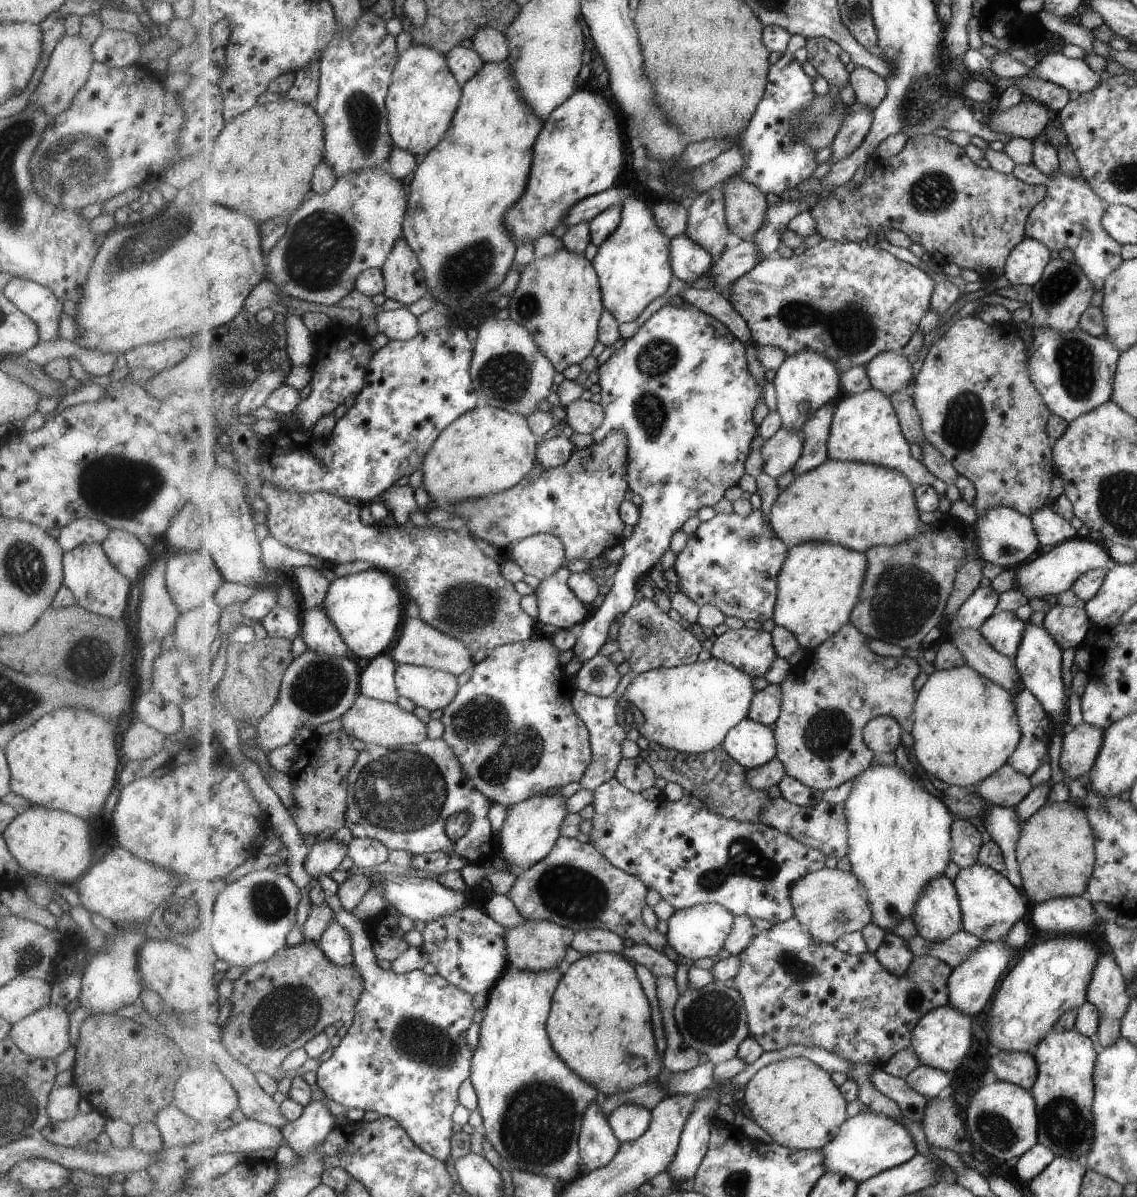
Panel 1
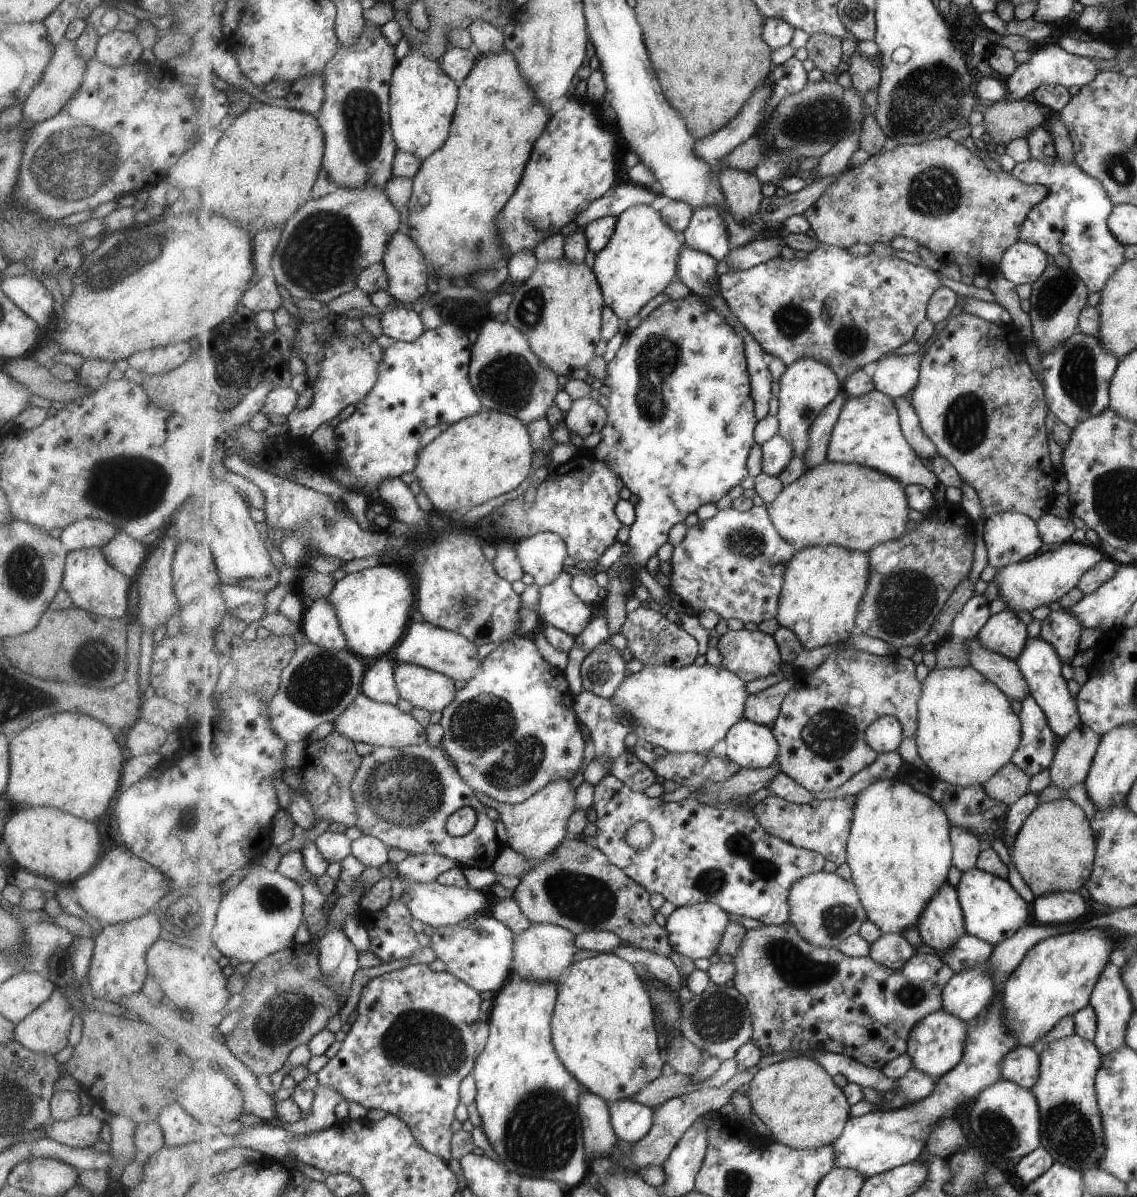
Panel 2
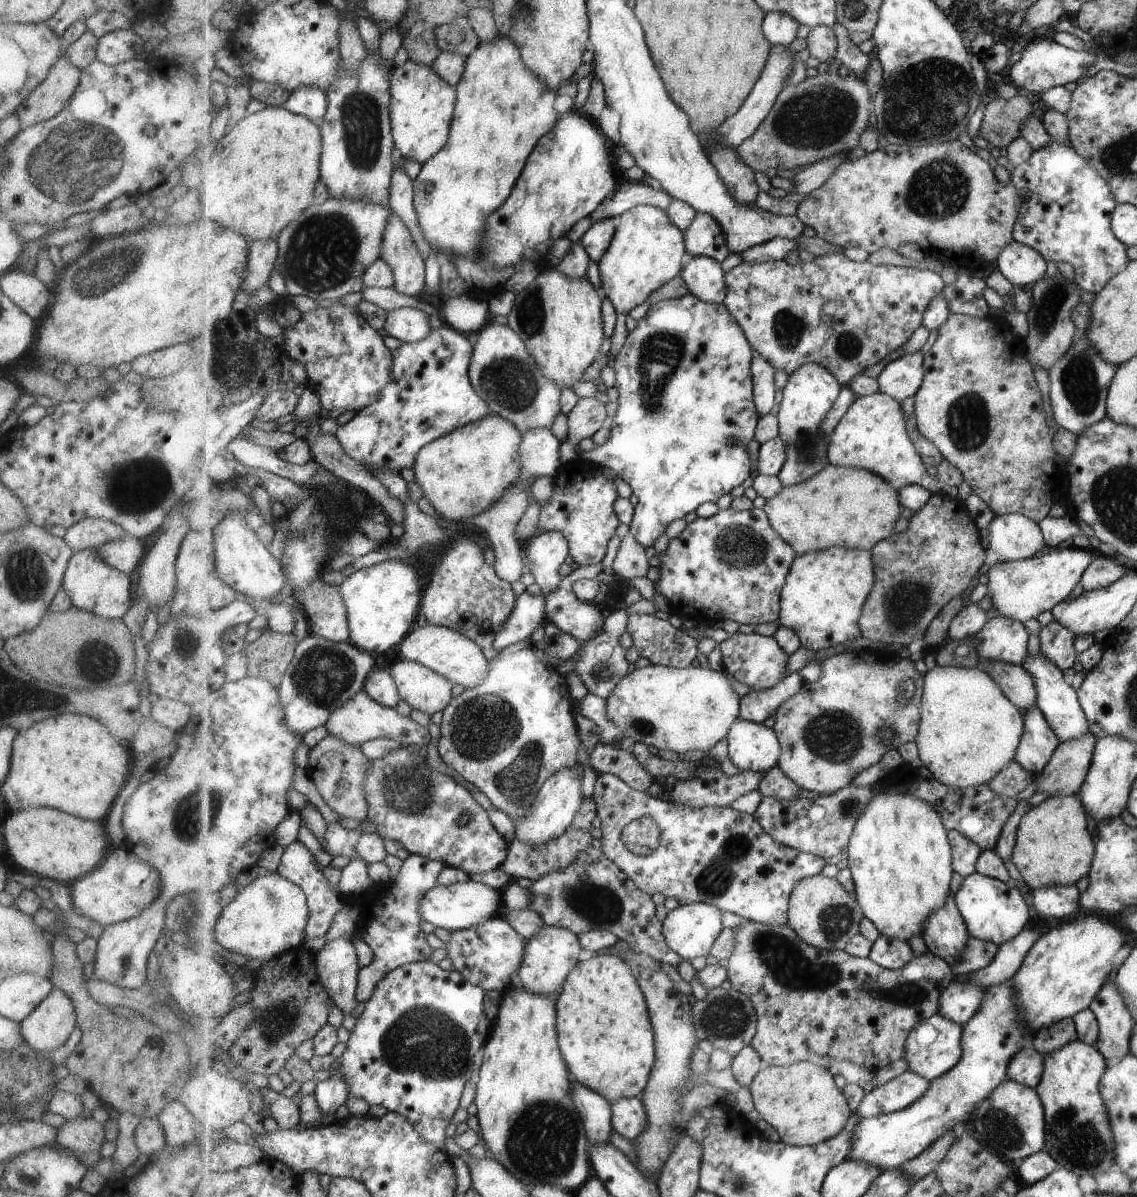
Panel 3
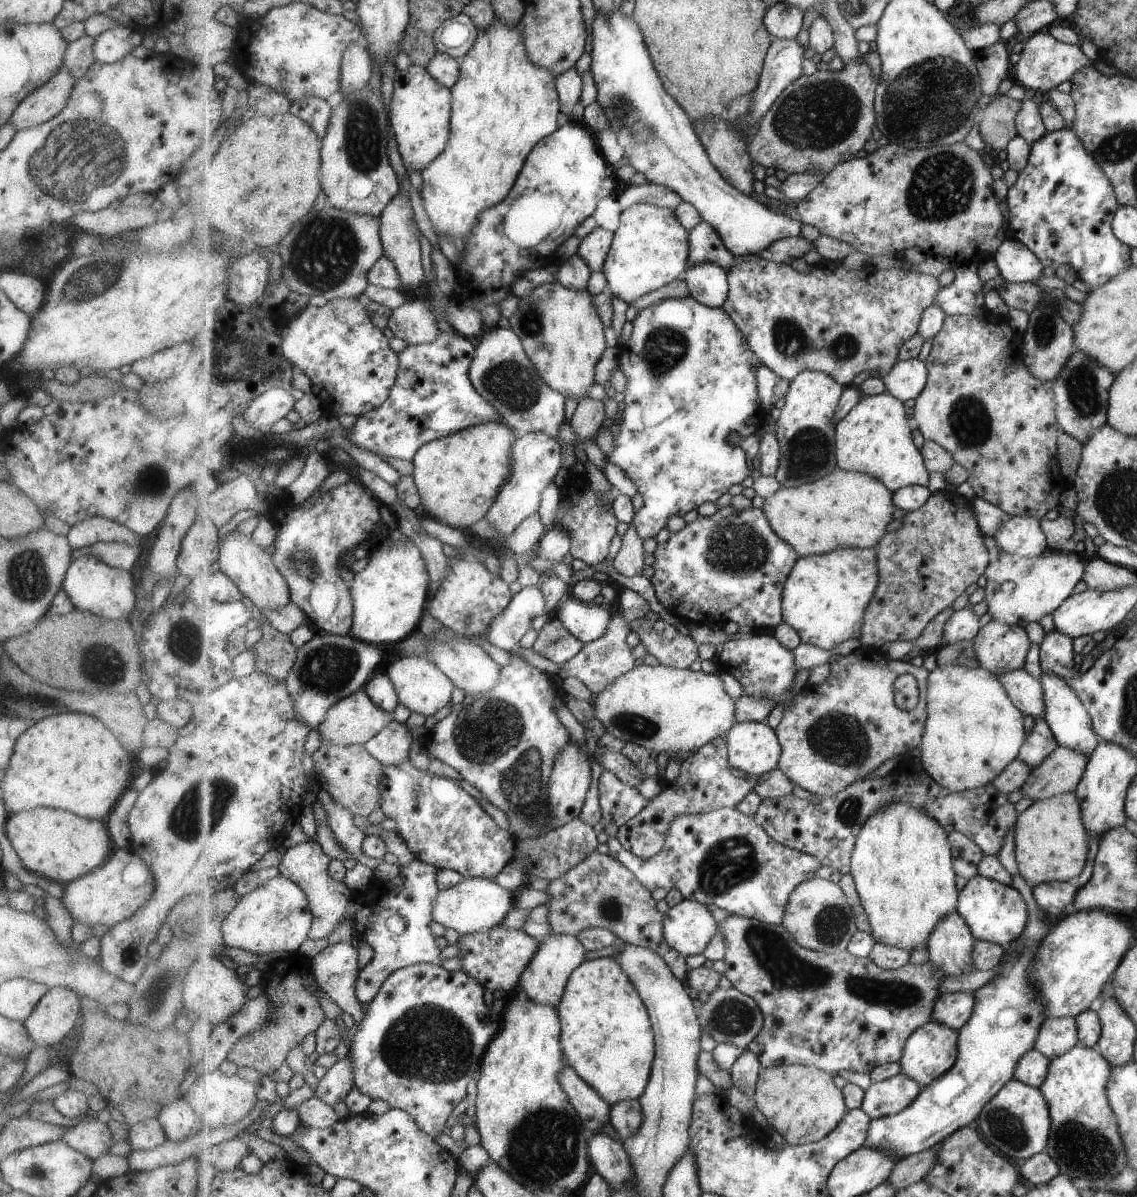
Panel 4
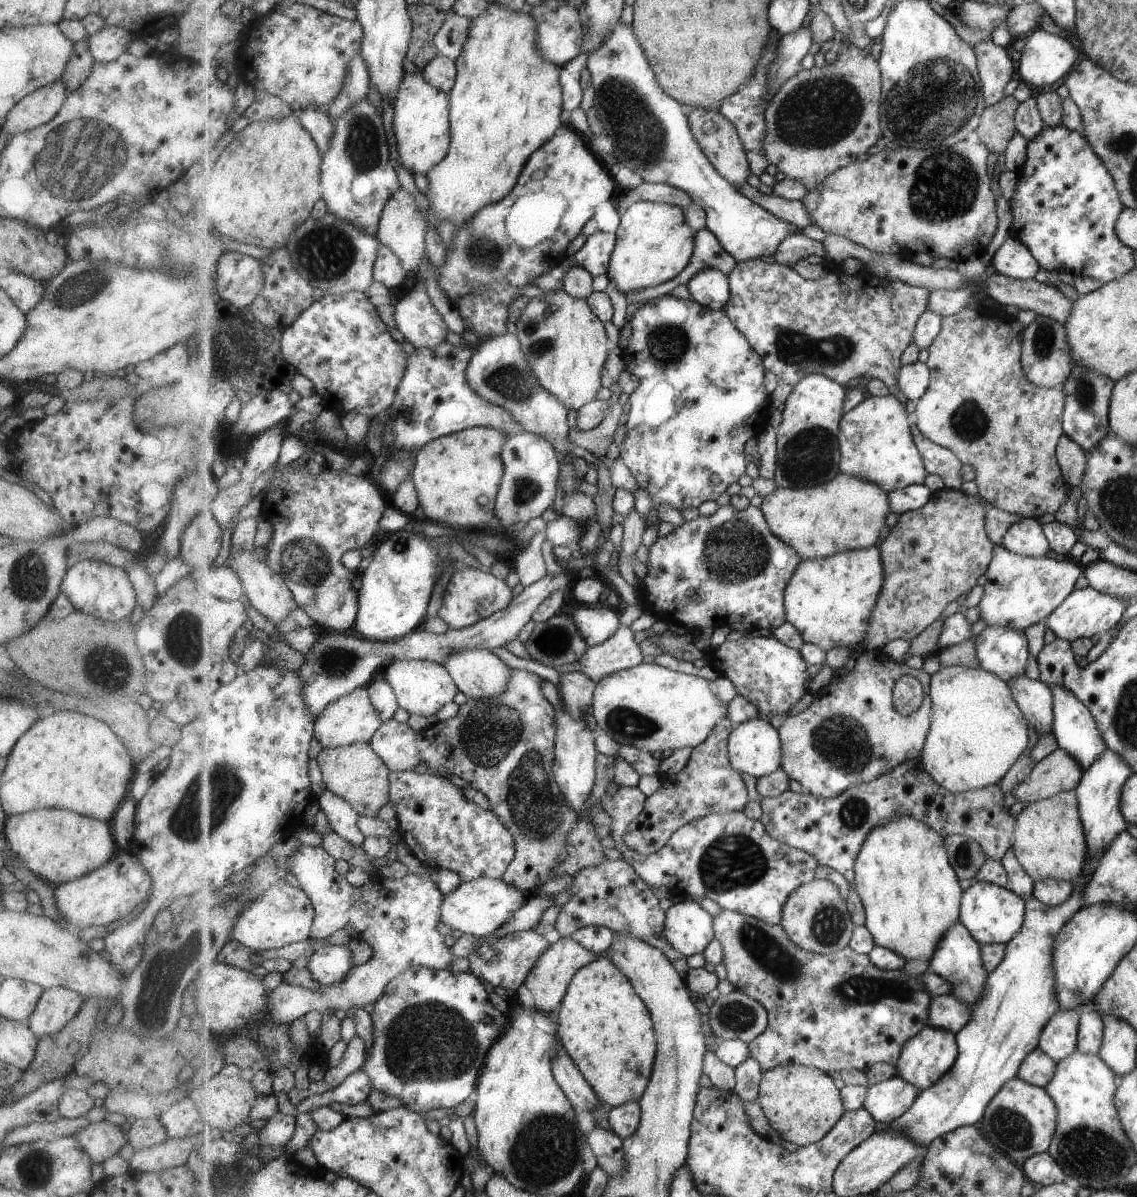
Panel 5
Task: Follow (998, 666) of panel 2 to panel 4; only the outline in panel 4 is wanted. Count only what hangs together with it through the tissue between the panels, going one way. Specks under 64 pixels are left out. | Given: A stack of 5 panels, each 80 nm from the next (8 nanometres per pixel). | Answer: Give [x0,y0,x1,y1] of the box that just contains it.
[999,668,1044,721]

